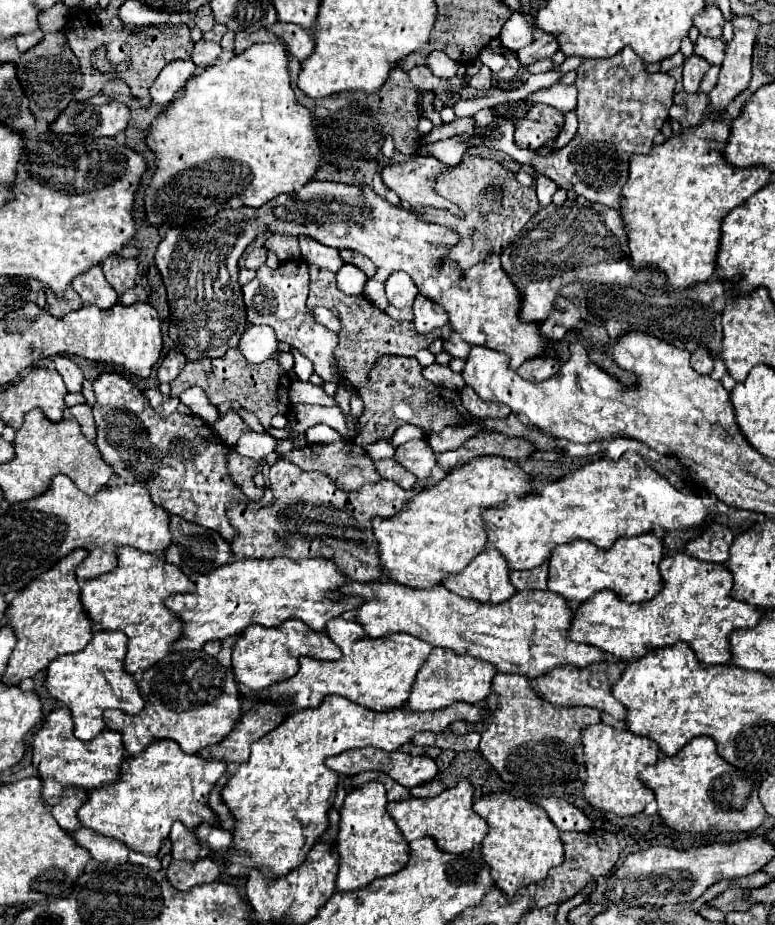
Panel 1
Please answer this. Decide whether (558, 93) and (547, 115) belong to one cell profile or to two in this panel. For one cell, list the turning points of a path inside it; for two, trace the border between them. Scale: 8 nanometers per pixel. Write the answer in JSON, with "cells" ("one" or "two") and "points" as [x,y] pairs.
{"cells":"two","points":[[513,125],[527,114],[533,104],[554,106],[557,110],[563,112],[564,115]]}

